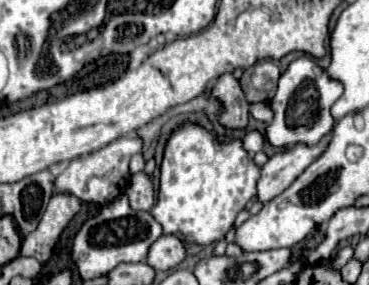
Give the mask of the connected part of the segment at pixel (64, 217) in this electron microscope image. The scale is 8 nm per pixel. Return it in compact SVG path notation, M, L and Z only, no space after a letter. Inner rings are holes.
M53 192L45 216L39 220L37 228L23 238L21 256L33 256L41 262L47 262L51 258L51 250L59 242L63 228L79 212L79 206L81 200L77 200L77 196L65 192Z

